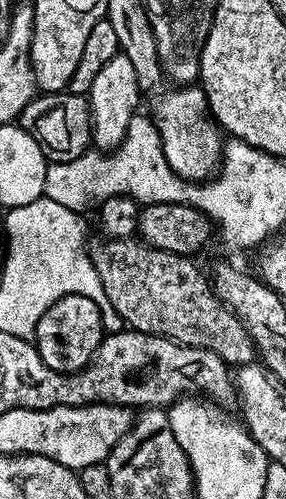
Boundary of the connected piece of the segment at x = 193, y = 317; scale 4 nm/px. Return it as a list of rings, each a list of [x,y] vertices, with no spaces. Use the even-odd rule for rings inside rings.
[[[105,238],[97,249],[92,249],[93,265],[103,282],[103,294],[115,306],[117,314],[125,319],[134,332],[149,332],[152,336],[167,336],[177,344],[192,348],[206,348],[219,354],[230,366],[247,366],[256,363],[257,348],[250,332],[236,314],[222,303],[213,291],[210,281],[192,264],[188,256],[177,256],[167,250],[150,248],[137,238]]]

